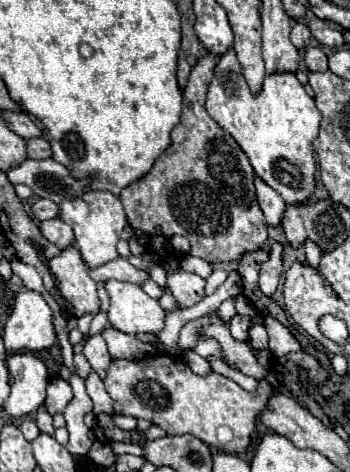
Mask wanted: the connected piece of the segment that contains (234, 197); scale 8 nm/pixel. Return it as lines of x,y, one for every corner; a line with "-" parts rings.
210,52
196,62
184,88
182,122
172,130
170,148
142,180
124,188
120,194
132,228
168,238
182,234
190,240
190,254
212,264
238,262
244,252
258,250
268,238
268,224
254,194
254,170
234,138
204,108
206,90
218,58
218,54

